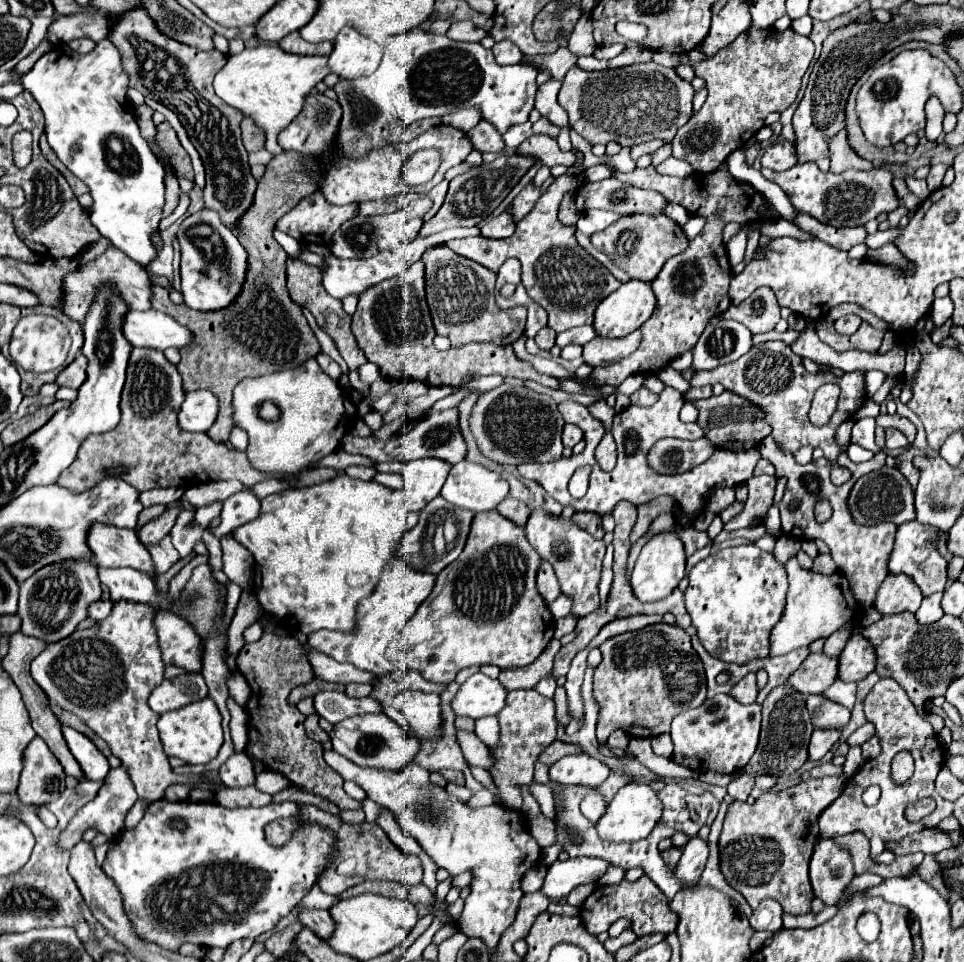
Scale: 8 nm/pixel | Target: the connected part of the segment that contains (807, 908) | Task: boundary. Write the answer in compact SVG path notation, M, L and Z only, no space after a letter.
M843 776L811 778L781 792L765 792L753 806L747 802L733 802L729 806L719 840L721 870L751 908L757 908L765 898L773 898L789 914L811 912L815 894L809 882L809 860L815 840L819 840L819 812L837 800L845 780Z

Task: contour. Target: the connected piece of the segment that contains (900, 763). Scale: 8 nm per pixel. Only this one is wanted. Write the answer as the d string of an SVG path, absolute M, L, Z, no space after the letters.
M899 752L893 758L893 774L891 776L893 776L893 780L899 778L899 784L907 782L913 776L913 756L909 752Z

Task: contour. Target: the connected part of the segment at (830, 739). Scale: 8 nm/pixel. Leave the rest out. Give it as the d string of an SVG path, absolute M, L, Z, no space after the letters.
M813 730L811 744L809 744L809 760L821 760L833 744L837 744L841 736L841 730Z

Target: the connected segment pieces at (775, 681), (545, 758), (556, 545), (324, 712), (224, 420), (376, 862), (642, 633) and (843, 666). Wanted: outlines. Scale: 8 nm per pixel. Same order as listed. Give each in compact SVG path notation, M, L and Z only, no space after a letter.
M801 648L801 650L793 650L785 656L769 656L767 660L759 660L757 662L757 668L751 668L751 672L759 672L759 670L765 670L769 674L769 682L767 686L759 692L759 698L757 702L763 704L763 700L767 698L767 694L775 688L775 686L781 686L789 680L789 674L799 668L799 664L803 664L803 660L809 656L809 648Z
M553 742L553 744L539 756L539 760L545 762L545 764L553 764L553 762L557 762L559 758L563 758L563 756L567 756L567 754L579 754L579 752L581 752L581 748L577 748L577 746L573 746L573 744Z
M531 510L527 520L527 540L531 546L541 554L543 560L547 560L561 584L563 594L567 594L573 600L571 612L577 620L587 616L591 610L597 610L599 604L599 578L601 578L601 562L605 556L605 542L595 540L587 530L579 528L573 520L563 520L561 516L551 516L543 510Z
M319 692L313 696L315 712L331 724L337 724L349 716L357 714L375 714L381 712L381 706L371 696L351 698L345 692Z
M283 152L279 156L273 156L271 162L267 164L265 168L265 174L263 178L259 180L259 186L257 186L257 192L255 192L255 200L253 200L253 206L249 208L249 212L243 216L243 220L239 222L241 226L241 244L245 246L245 250L249 252L249 270L247 270L247 280L245 280L245 286L243 286L243 292L241 296L235 300L233 306L221 310L221 312L209 312L209 314L203 314L203 312L197 312L197 310L189 310L185 304L173 304L171 300L167 304L171 304L171 308L163 308L163 292L169 292L169 290L163 290L161 286L153 286L153 308L155 310L161 310L169 316L173 316L179 324L187 326L193 336L195 336L195 342L189 346L189 348L183 348L181 350L181 362L177 366L181 378L183 378L183 390L189 392L189 390L211 390L217 398L219 398L219 406L221 406L221 418L215 420L215 424L211 426L211 430L207 432L215 442L227 442L229 438L229 432L233 428L233 422L231 422L231 398L233 398L233 388L243 380L243 378L249 378L249 376L265 376L265 374L271 374L271 372L279 372L279 370L285 370L285 368L295 368L299 364L303 364L307 358L313 358L315 352L319 352L319 342L315 340L315 334L311 332L303 312L301 312L301 306L295 304L291 298L289 298L289 292L285 288L285 260L287 260L287 254L285 250L275 242L273 238L273 228L275 228L275 222L285 214L289 212L301 198L313 194L315 190L319 190L319 184L317 184L317 178L309 175L308 168L312 164L312 168L317 171L317 177L329 167L329 163L326 160L316 160L303 156L295 156L295 152Z
M299 804L299 818L303 818L305 822L315 820L321 822L325 826L329 826L331 830L337 832L339 842L337 842L337 850L335 856L331 858L331 864L325 868L325 872L321 874L319 880L319 888L325 894L341 894L351 886L357 886L365 880L391 880L391 882L399 882L405 886L413 886L421 882L423 876L423 868L421 862L417 860L417 856L407 856L403 852L399 852L399 848L395 848L391 844L391 840L387 840L387 834L377 826L377 824L369 824L369 822L361 822L361 824L347 824L343 822L339 816L333 816L329 812L323 812L315 806L307 806L307 804Z
M665 622L647 626L637 632L627 632L615 638L609 638L601 648L603 662L595 668L593 674L593 698L599 706L597 718L597 740L601 744L607 742L613 730L623 730L635 738L653 738L663 732L669 732L671 720L685 710L699 708L707 694L705 672L697 652L691 648L691 638L685 630L677 626L669 626Z
M855 630L839 656L839 680L859 682L875 670L875 648Z

